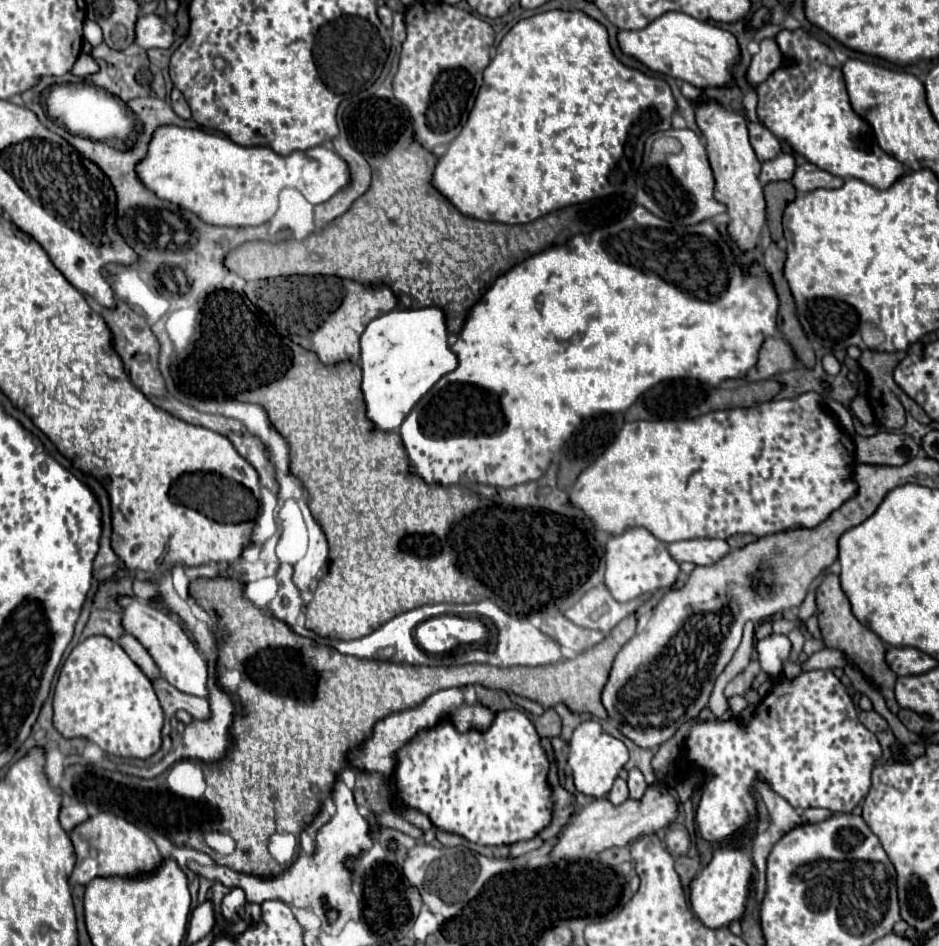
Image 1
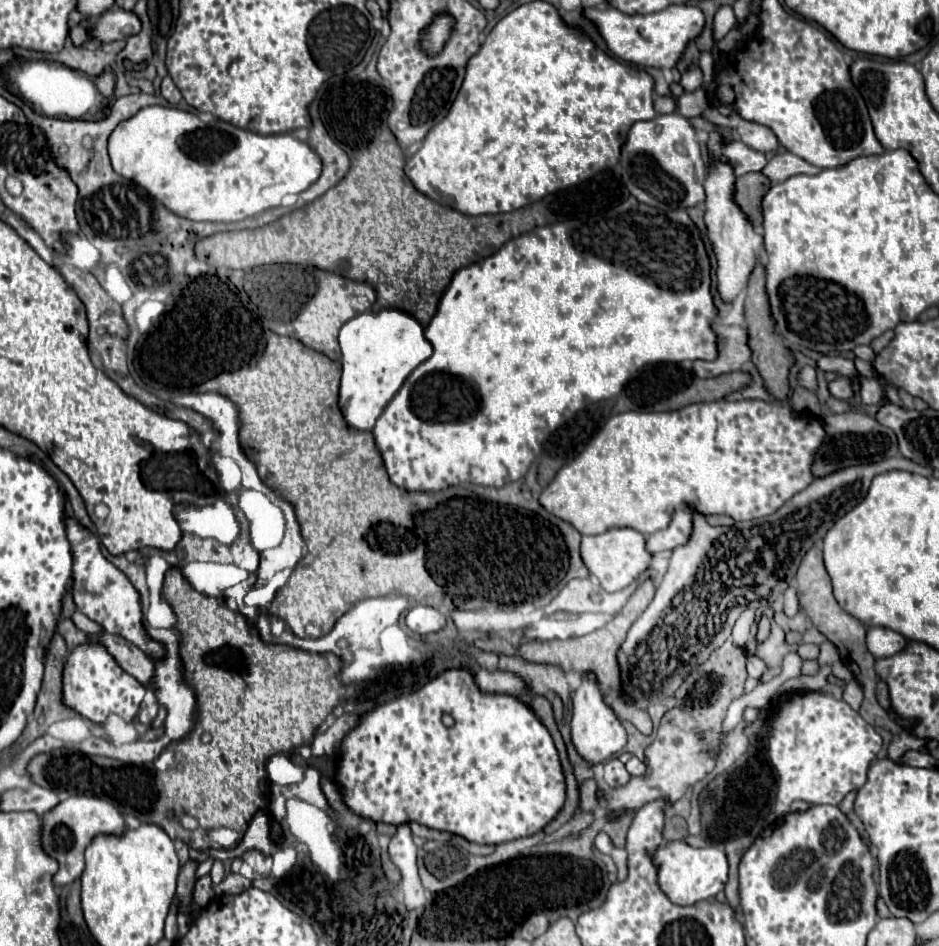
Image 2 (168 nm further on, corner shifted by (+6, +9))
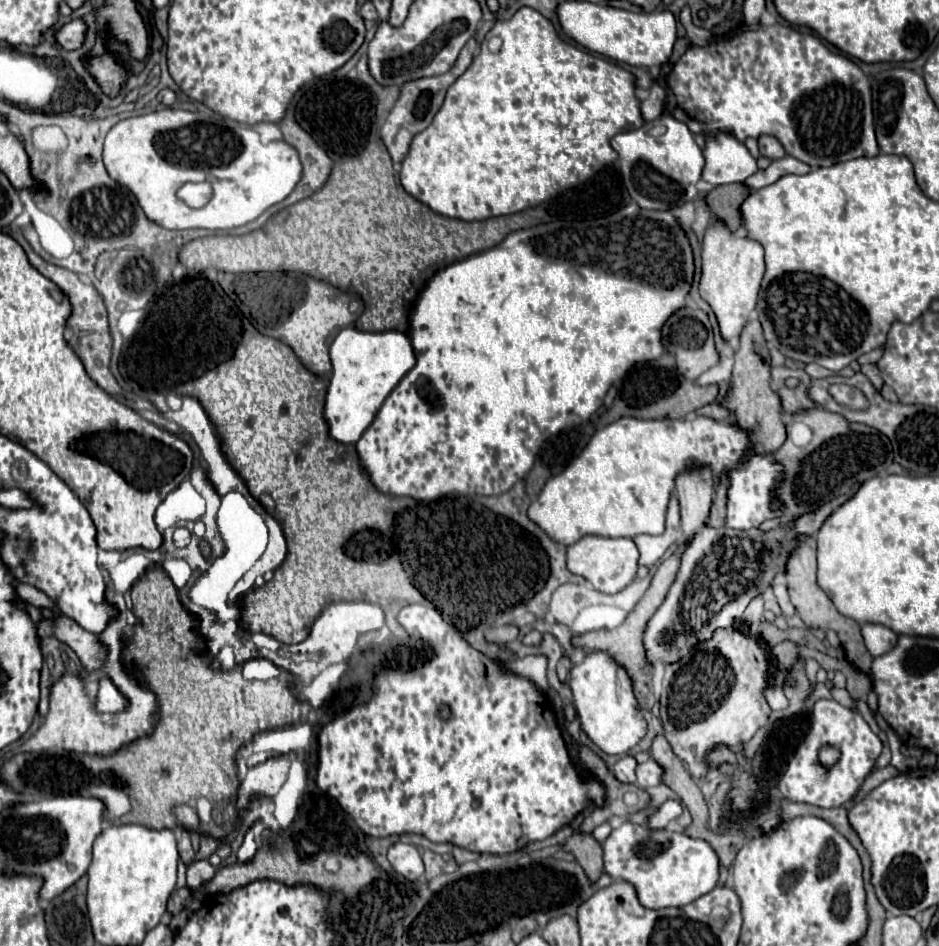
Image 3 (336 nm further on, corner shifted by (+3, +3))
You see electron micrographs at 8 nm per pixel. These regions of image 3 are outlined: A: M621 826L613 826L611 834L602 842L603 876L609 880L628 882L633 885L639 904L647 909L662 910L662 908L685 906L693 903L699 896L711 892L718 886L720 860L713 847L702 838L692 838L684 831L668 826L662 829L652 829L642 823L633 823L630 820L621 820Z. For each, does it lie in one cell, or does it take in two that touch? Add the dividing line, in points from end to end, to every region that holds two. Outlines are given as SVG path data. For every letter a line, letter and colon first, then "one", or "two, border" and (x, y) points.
A: one

